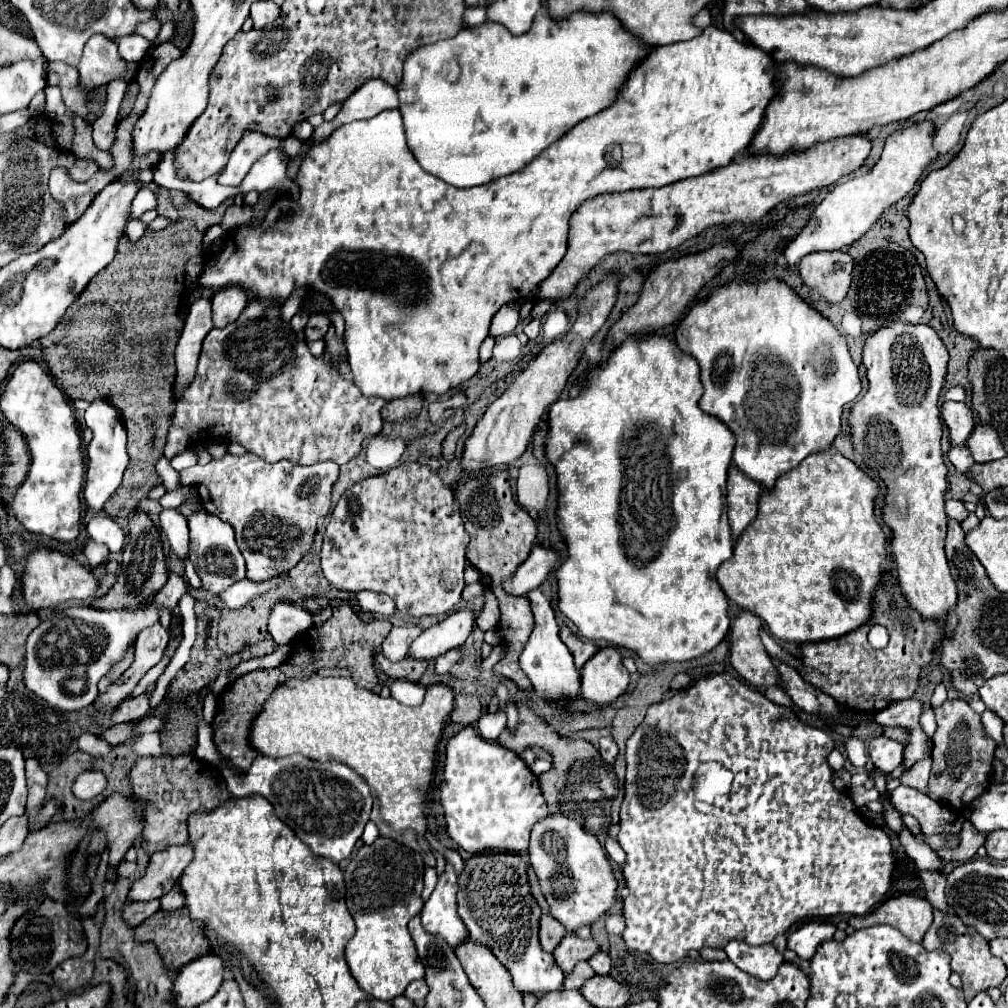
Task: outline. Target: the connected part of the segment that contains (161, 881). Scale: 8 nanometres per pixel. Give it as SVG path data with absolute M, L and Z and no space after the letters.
M191 843L167 847L165 851L153 853L145 875L131 885L129 899L149 901L163 897L167 891L171 891L171 887L181 877L191 859L193 859Z

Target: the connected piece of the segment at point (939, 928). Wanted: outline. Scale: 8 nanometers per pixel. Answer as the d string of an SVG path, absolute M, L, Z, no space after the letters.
M935 911L933 925L925 933L923 947L927 951L941 949L941 951L947 951L951 955L951 969L961 975L963 993L965 993L967 1003L977 993L987 991L989 987L999 987L1003 983L1003 979L1007 977L1007 971L1005 971L1003 961L997 959L997 957L993 957L993 953L989 951L989 941L983 939L983 935L979 935L979 931L975 931L973 927L965 927L959 917L949 917L947 913Z

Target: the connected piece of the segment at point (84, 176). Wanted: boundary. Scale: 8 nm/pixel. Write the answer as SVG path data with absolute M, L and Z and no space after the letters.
M77 159L76 163L82 163L82 169L81 169L81 164L80 165L80 169L78 168L79 173L74 173L75 171L77 172L77 170L75 169L69 169L69 174L72 175L72 178L77 181L77 182L85 182L85 181L89 181L89 179L91 179L91 177L93 177L93 175L95 175L95 173L97 173L97 171L101 171L101 167L99 167L99 165L97 165L97 163L95 163L95 161L91 161L91 160L87 160L87 161L82 161Z

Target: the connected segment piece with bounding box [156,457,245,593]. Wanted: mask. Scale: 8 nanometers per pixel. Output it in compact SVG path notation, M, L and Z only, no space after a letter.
M165 457L159 459L159 463L156 464L156 471L159 473L159 477L163 479L163 487L167 491L179 491L179 489L187 489L189 491L189 495L185 497L185 505L195 507L195 513L187 517L189 519L189 531L191 531L189 559L191 559L191 563L193 563L193 567L195 567L201 583L203 583L203 587L207 591L211 591L211 593L221 593L227 587L231 587L233 583L245 579L245 559L243 559L243 555L237 549L231 525L223 523L217 515L211 515L211 513L207 513L201 507L201 501L193 493L193 487L179 483L179 473L169 465L169 461Z

